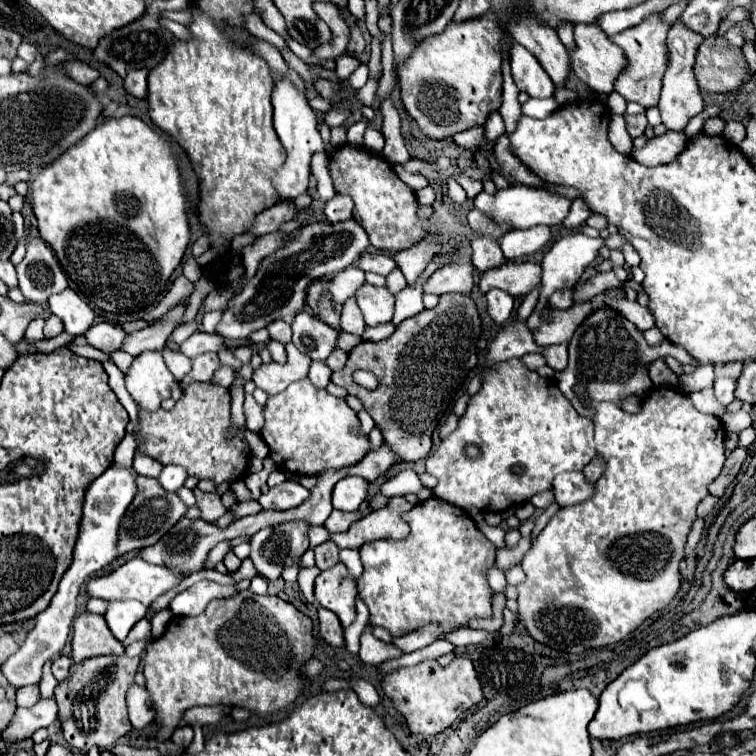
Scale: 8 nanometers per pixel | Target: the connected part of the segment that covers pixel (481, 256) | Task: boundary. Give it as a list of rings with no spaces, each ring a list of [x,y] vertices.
[[[470,210],[468,212],[468,224],[480,232],[480,236],[476,240],[472,240],[472,262],[474,266],[478,266],[478,272],[484,274],[492,268],[500,268],[506,260],[504,254],[496,242],[496,238],[500,238],[504,232],[500,230],[500,226],[492,226],[492,222],[488,222],[488,218],[484,218],[484,214],[480,214],[480,210]]]

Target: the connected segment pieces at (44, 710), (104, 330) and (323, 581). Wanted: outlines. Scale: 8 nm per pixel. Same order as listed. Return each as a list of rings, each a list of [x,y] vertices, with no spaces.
[[[40,698],[30,708],[18,708],[10,726],[2,732],[4,742],[18,742],[30,738],[38,728],[48,728],[58,720],[58,704],[52,698]]]
[[[100,322],[100,324],[94,324],[84,336],[92,348],[98,348],[104,354],[112,354],[112,352],[120,350],[120,346],[130,336],[130,332],[122,330],[120,326],[110,324],[110,322]]]
[[[342,562],[320,572],[320,576],[316,578],[314,594],[320,606],[336,612],[342,628],[348,628],[356,620],[356,584],[348,578],[348,570]]]

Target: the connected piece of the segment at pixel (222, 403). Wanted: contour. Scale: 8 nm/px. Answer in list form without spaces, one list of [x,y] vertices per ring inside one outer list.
[[[192,382],[184,388],[182,398],[172,410],[148,412],[138,408],[140,432],[134,432],[136,444],[142,454],[154,458],[162,466],[182,466],[188,476],[198,480],[212,480],[216,486],[228,480],[240,480],[248,472],[248,458],[252,454],[246,440],[246,428],[240,426],[234,436],[228,436],[232,426],[230,392],[214,382]]]

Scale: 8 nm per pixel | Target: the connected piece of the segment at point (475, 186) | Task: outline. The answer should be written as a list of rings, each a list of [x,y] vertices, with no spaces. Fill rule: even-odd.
[[[458,174],[458,176],[456,176],[456,180],[462,184],[462,188],[466,190],[468,198],[474,198],[476,194],[480,194],[480,192],[482,192],[482,182],[480,182],[480,180],[474,180],[474,178],[466,176],[466,174]]]

